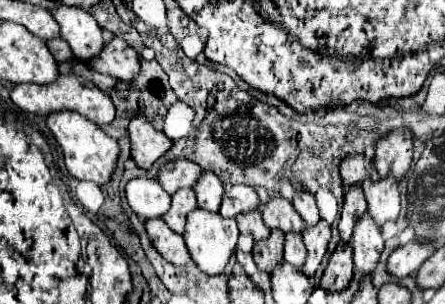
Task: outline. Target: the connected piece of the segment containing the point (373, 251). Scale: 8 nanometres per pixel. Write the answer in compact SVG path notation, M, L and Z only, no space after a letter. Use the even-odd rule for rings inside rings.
M364 213L356 223L350 245L354 249L354 277L370 275L380 261L384 239L368 213Z

